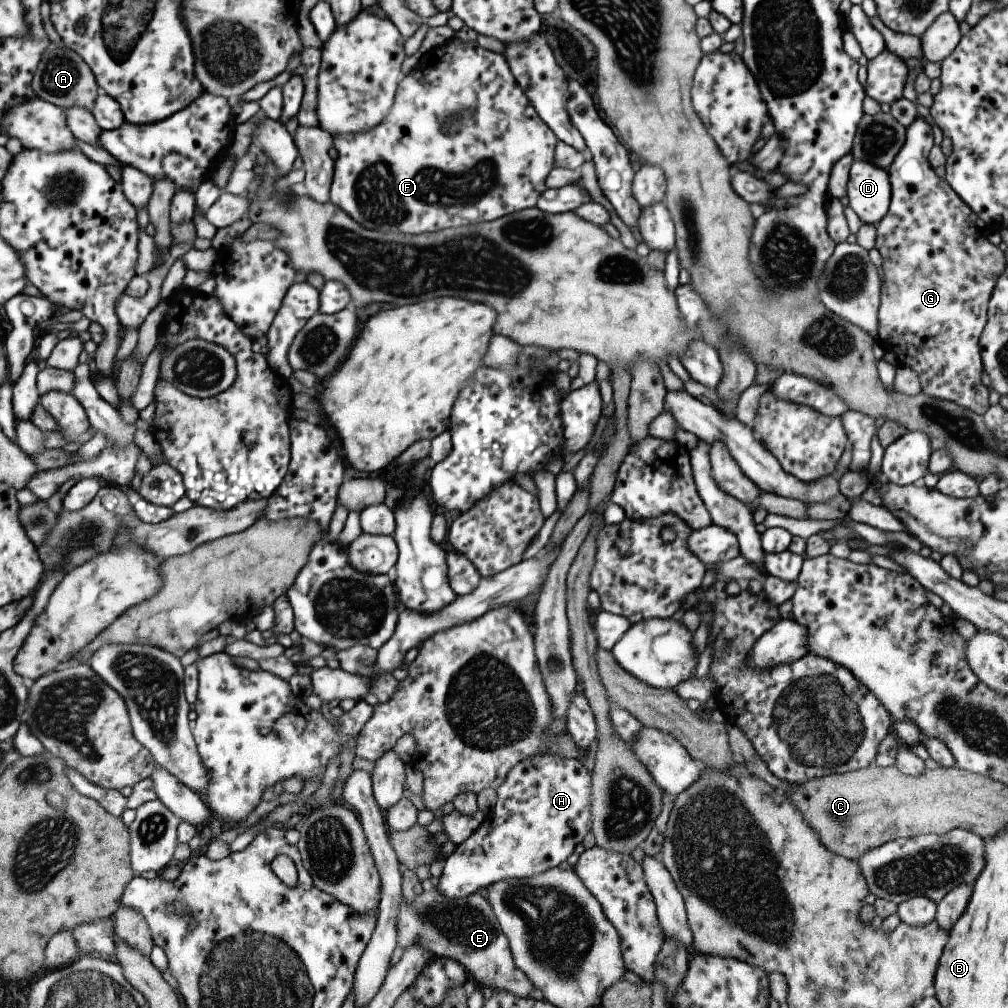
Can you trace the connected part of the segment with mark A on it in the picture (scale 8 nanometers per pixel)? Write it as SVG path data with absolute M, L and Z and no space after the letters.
M57 46L49 52L42 53L38 66L32 73L30 88L41 100L50 102L59 108L77 106L77 108L85 108L89 112L100 92L94 74L83 62L83 59L74 50L63 46Z

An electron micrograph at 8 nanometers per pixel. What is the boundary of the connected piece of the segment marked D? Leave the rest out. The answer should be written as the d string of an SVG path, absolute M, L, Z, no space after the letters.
M853 159L846 182L848 206L865 224L875 225L887 212L891 186L887 170Z

